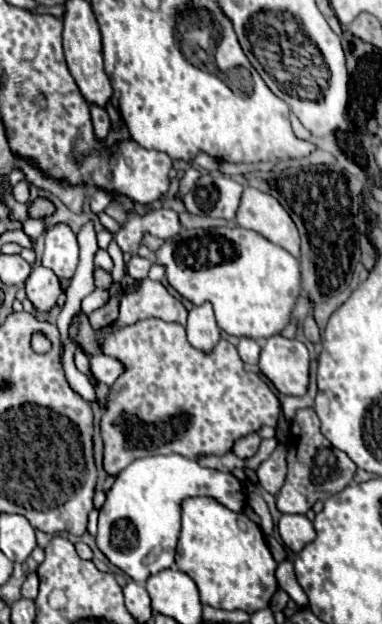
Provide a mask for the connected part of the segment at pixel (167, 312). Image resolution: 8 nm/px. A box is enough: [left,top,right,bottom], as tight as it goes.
[112,279,188,329]

